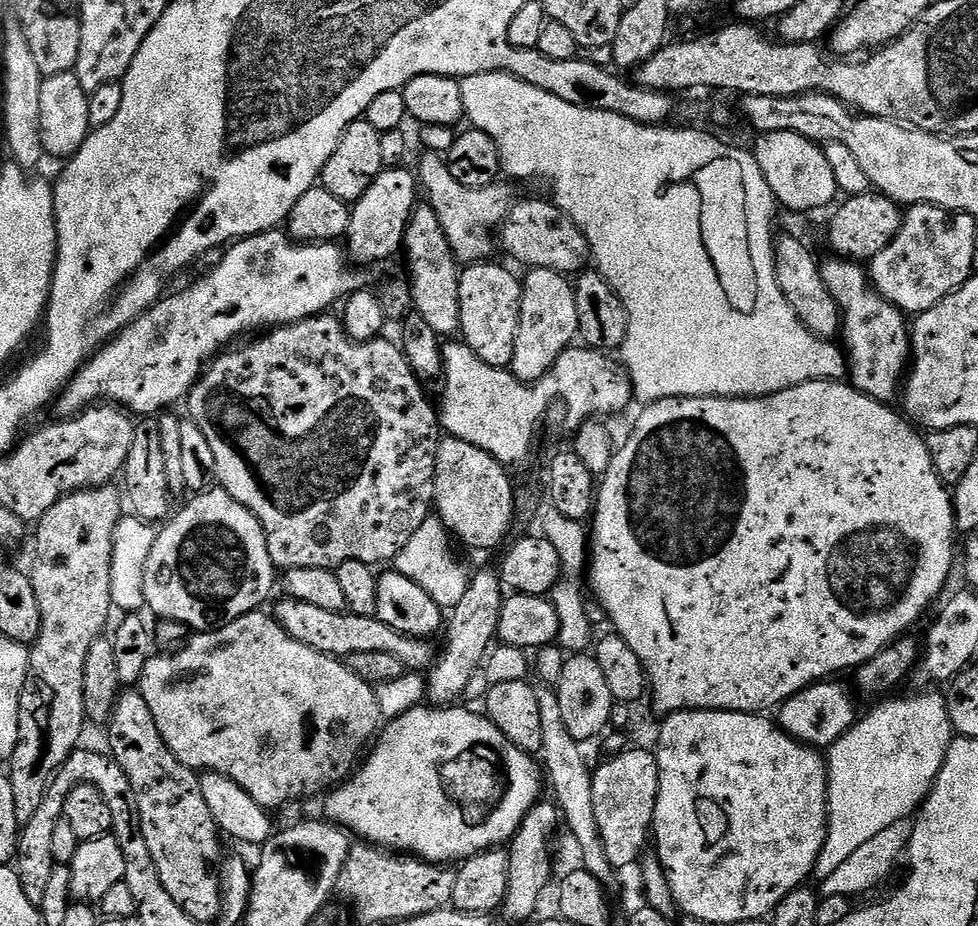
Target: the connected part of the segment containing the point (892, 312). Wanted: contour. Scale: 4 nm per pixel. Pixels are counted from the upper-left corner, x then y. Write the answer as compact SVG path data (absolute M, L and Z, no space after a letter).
M831 258L824 260L820 266L822 282L826 282L826 290L830 290L830 298L840 308L840 319L842 321L842 343L843 351L848 361L847 379L852 387L857 388L862 394L874 398L879 404L891 405L892 399L899 397L902 385L906 379L906 373L910 367L912 358L912 333L910 331L910 320L905 313L901 312L878 290L872 287L870 272L863 263L846 260L843 258Z

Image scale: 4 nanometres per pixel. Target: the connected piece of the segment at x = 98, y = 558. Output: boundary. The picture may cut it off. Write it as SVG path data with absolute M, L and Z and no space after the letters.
M105 486L102 488L83 488L81 492L72 492L69 496L62 497L54 506L50 506L50 510L46 510L46 514L35 525L36 561L33 562L32 568L30 567L30 575L32 578L32 585L34 586L34 598L38 598L38 608L42 610L42 630L40 631L39 638L36 639L35 644L31 645L30 648L32 657L30 658L30 666L28 667L26 686L22 690L22 698L20 699L18 746L14 750L14 754L10 761L10 775L12 778L12 785L14 786L14 806L18 814L18 822L22 826L28 824L30 818L34 818L38 806L42 806L42 798L46 794L48 783L52 780L52 777L55 776L56 771L64 765L68 755L76 751L79 742L79 734L86 723L84 718L84 707L82 706L82 684L84 682L84 671L86 670L86 656L90 654L90 648L94 646L94 642L105 635L104 627L107 626L108 619L114 615L112 594L110 592L112 551L114 550L116 527L126 512L126 504L122 499L121 493L119 496L114 489L115 487Z

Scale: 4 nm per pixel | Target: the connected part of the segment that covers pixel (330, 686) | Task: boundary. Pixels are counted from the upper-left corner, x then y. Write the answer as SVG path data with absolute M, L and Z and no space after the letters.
M257 610L227 624L225 628L218 628L214 632L202 632L191 637L188 646L176 652L173 656L158 654L146 662L146 670L138 685L142 698L146 698L146 706L150 706L150 714L154 714L154 722L158 722L158 730L170 746L172 753L183 762L186 767L204 772L217 772L232 779L250 797L254 798L258 806L273 810L280 808L287 800L300 800L303 796L316 796L327 793L341 785L356 771L365 755L366 749L373 743L374 737L381 731L382 717L380 714L380 700L376 697L376 688L362 682L358 674L348 668L343 659L328 656L324 652L314 650L286 634L277 622L275 615Z

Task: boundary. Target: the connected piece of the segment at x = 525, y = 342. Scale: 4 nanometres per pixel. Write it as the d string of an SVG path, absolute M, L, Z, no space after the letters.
M534 268L527 274L529 276L525 275L522 280L524 293L510 371L524 384L535 384L556 365L556 360L567 348L573 347L580 327L573 281L565 273L545 268Z

